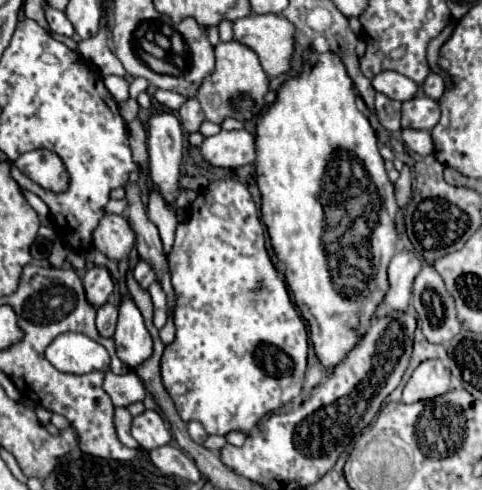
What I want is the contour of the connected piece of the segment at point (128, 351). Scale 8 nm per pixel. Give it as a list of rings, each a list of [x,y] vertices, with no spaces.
[[[121,294],[119,322],[117,322],[117,332],[113,340],[117,346],[117,356],[131,370],[135,370],[139,364],[149,360],[153,352],[153,340],[145,328],[143,316],[135,300],[129,294]]]

